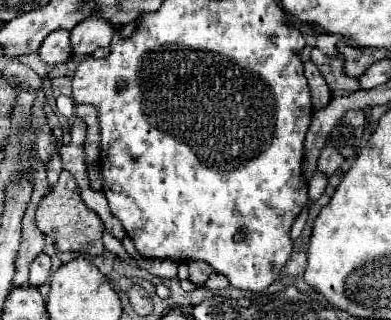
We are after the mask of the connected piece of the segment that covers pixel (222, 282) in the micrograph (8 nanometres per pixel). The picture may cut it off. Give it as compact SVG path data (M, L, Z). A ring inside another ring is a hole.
M212 273L210 279L206 281L206 289L210 289L210 291L220 291L220 289L226 289L228 285L230 285L228 279L220 273Z

